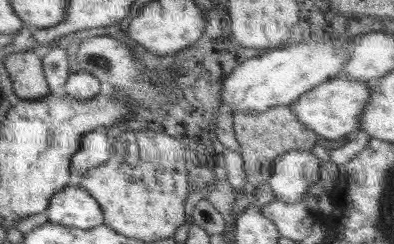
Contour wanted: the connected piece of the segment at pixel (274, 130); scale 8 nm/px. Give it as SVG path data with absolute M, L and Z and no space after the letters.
M283 105L283 106L275 106L268 108L267 111L264 111L263 113L239 113L236 112L235 114L232 114L232 122L234 125L234 134L236 137L236 140L238 141L239 152L241 154L242 160L243 160L243 169L246 173L246 182L245 185L242 187L242 191L239 191L237 196L239 201L235 201L232 211L233 215L235 217L235 223L236 223L236 217L242 212L245 211L245 208L251 204L251 201L255 201L255 189L260 184L267 183L268 179L271 177L271 174L275 170L275 161L276 158L278 158L280 155L283 155L284 153L287 153L289 151L297 151L298 149L311 149L318 141L318 134L314 131L311 131L310 129L307 129L302 123L298 122L297 116L292 112L292 109L290 108L290 105Z

